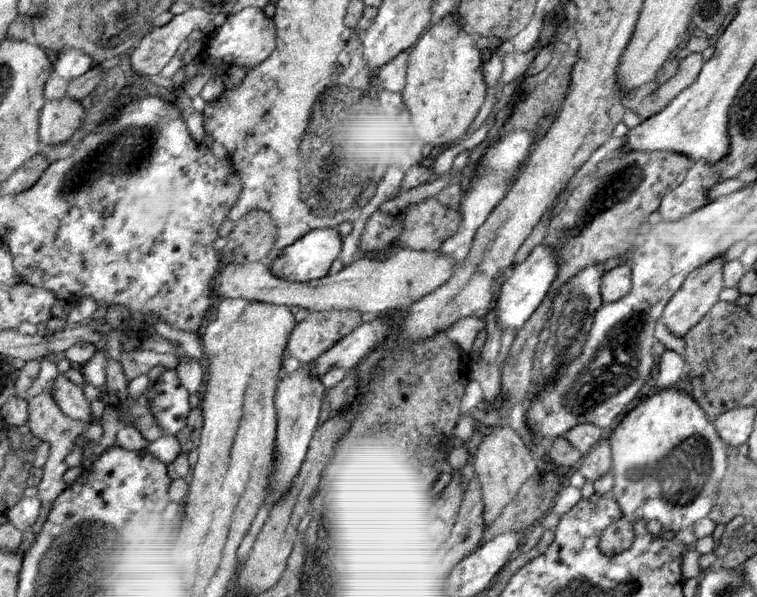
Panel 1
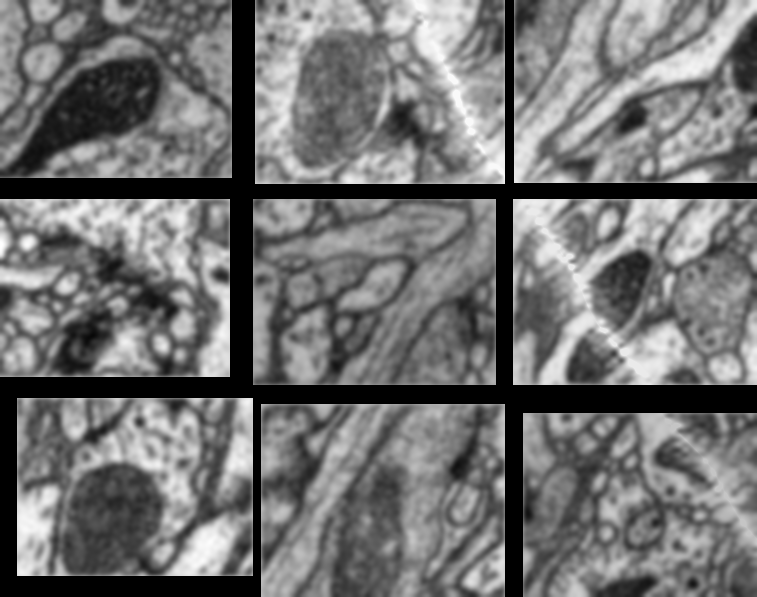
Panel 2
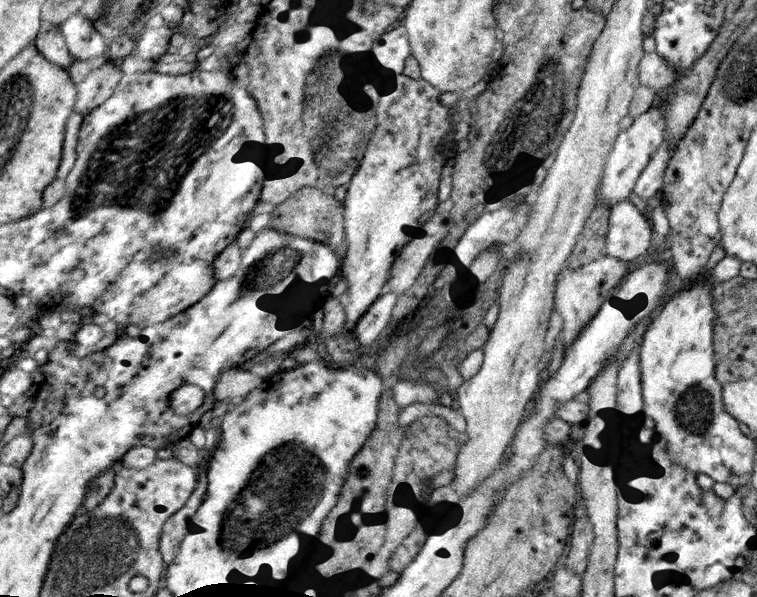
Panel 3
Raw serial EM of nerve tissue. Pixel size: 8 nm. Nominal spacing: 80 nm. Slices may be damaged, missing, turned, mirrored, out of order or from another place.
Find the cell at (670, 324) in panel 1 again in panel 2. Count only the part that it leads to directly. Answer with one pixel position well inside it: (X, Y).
(693, 234)

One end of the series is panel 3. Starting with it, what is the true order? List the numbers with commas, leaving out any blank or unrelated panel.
3, 2, 1

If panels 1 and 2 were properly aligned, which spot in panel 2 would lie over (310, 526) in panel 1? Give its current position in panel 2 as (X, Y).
(332, 521)

